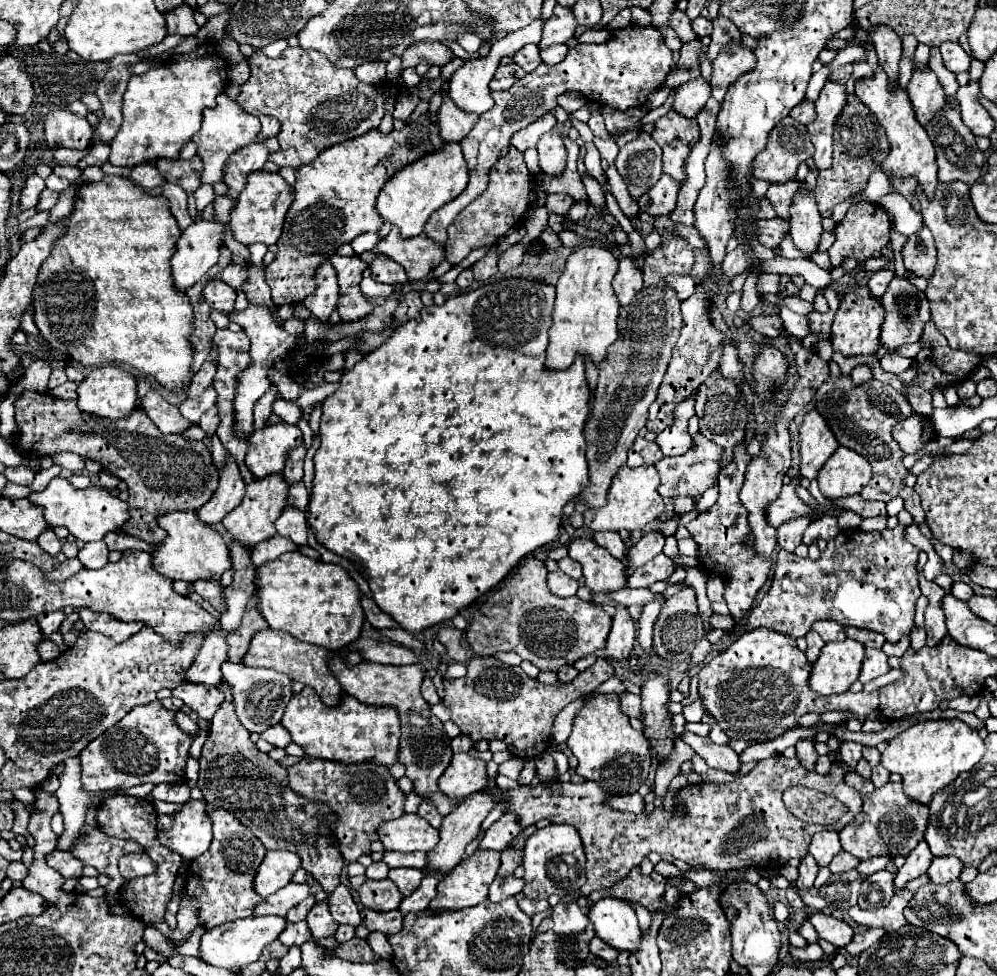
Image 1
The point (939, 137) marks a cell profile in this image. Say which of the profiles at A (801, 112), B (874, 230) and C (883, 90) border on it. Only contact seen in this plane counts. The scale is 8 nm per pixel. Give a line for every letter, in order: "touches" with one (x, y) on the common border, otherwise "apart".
A: apart
B: apart
C: touches (934, 151)

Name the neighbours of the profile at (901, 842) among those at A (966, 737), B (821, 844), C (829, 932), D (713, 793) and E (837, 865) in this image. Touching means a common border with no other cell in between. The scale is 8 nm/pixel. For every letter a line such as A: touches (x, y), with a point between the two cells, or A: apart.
A: touches (910, 797)
B: touches (839, 841)
C: apart
D: touches (859, 810)
E: touches (851, 854)

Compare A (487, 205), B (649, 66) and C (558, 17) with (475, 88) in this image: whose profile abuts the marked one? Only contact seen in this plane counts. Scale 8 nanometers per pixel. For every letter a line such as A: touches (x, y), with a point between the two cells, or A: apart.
A: apart
B: touches (492, 105)
C: touches (541, 33)

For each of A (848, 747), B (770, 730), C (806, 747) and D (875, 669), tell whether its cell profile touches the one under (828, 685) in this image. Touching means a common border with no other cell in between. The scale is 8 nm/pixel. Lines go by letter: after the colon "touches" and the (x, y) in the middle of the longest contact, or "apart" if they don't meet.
A: apart
B: touches (818, 692)
C: apart
D: touches (861, 664)

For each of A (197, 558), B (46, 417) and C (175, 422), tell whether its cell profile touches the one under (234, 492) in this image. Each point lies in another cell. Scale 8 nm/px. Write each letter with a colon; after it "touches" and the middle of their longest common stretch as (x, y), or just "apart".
A: touches (201, 520)
B: touches (213, 492)
C: apart

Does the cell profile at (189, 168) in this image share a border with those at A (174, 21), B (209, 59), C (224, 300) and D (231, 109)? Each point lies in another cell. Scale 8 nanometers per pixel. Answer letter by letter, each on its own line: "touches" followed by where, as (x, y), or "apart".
A: apart
B: touches (165, 157)
C: apart
D: touches (202, 168)

